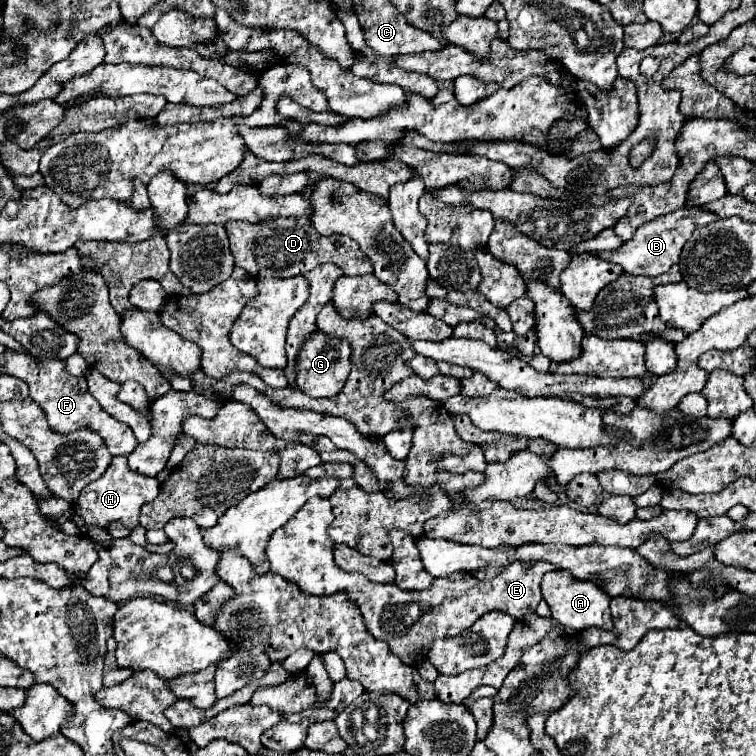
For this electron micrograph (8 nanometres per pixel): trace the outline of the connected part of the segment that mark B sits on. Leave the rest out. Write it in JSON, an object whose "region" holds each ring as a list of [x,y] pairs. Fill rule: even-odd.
{"region":[[[684,206],[676,212],[670,212],[666,216],[658,216],[654,222],[646,222],[642,224],[634,236],[626,242],[622,242],[620,248],[610,250],[610,252],[598,252],[596,256],[608,262],[614,262],[618,266],[622,266],[624,272],[628,274],[642,274],[642,276],[660,276],[664,272],[668,272],[668,268],[672,264],[678,262],[682,246],[686,244],[686,240],[692,236],[694,230],[710,224],[716,220],[716,214],[704,210],[704,208],[692,208],[692,206]]]}

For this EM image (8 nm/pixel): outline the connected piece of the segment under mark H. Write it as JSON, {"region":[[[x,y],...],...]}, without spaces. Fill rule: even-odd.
{"region":[[[114,456],[108,470],[96,482],[90,482],[82,490],[78,502],[74,504],[74,512],[86,524],[96,524],[96,526],[106,528],[110,522],[120,522],[126,528],[136,528],[140,522],[138,520],[140,508],[146,502],[152,502],[158,496],[158,492],[160,492],[160,486],[158,486],[156,478],[148,478],[148,476],[142,476],[138,472],[132,472],[128,468],[126,456]]]}

